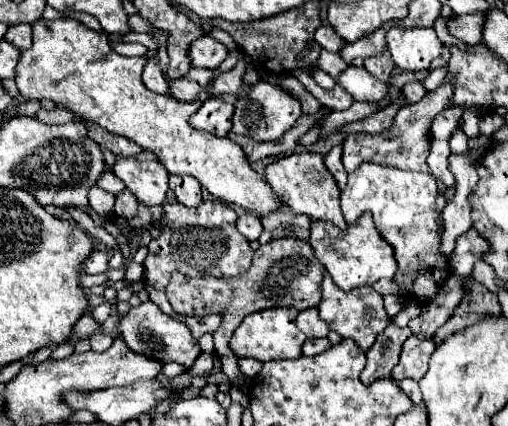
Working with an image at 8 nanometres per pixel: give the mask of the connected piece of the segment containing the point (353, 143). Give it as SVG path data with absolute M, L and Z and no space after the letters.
M444 77L442 85L436 91L430 91L422 101L418 101L414 105L404 105L396 113L392 127L386 129L384 133L348 135L342 143L342 149L344 149L342 163L344 163L346 173L356 171L358 165L364 161L380 163L380 165L388 165L388 167L396 167L396 169L404 169L404 171L429 172L426 157L430 153L430 123L442 109L448 107L448 97L452 97L452 81L448 81L448 77Z

